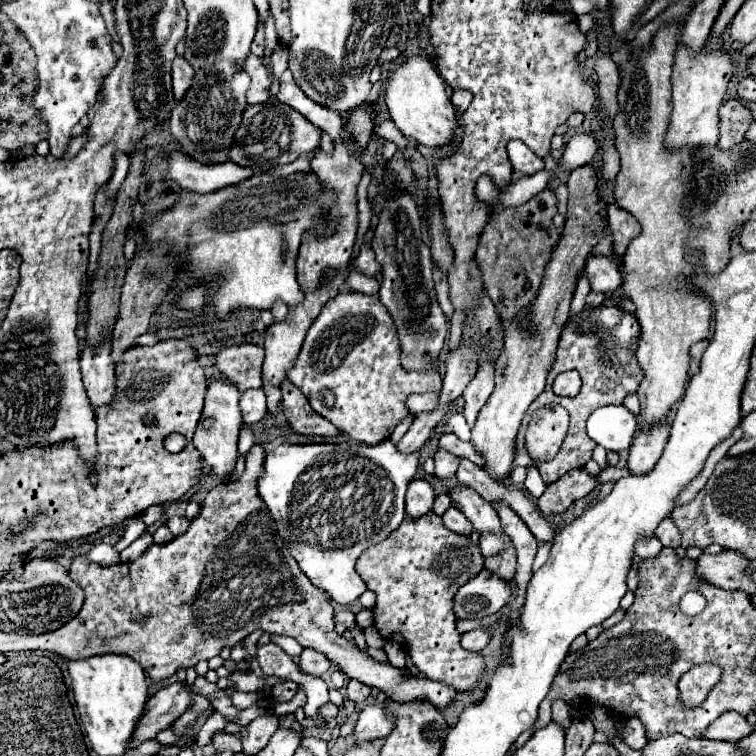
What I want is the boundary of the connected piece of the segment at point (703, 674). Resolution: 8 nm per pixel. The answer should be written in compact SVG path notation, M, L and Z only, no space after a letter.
M712 664L704 666L694 666L680 678L678 688L712 688L720 678L720 668Z

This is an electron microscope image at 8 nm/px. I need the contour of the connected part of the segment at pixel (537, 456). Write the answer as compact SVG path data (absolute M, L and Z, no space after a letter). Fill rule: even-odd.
M560 404L538 408L528 424L525 445L530 456L539 462L552 460L568 430L568 412Z

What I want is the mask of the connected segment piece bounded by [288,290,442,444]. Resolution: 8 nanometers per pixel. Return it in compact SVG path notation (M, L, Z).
M352 290L340 292L322 308L304 338L300 356L288 372L288 380L304 392L320 416L364 444L378 444L390 438L396 424L408 414L404 406L408 394L436 392L442 388L438 366L428 372L402 370L392 316L376 296Z

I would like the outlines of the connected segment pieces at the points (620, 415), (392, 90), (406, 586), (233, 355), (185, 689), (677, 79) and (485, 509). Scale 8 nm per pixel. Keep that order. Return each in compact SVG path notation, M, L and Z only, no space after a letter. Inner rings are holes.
M622 404L602 406L588 418L588 436L596 444L614 452L632 444L637 427L636 416Z
M408 56L396 70L390 72L390 78L384 86L384 100L390 110L390 116L398 130L404 136L416 138L418 144L438 148L452 140L458 126L456 112L446 96L446 84L440 78L434 62L426 56Z
M428 512L422 518L404 518L400 528L392 532L392 536L368 548L356 562L356 570L366 582L368 590L372 590L378 596L374 606L374 624L380 630L380 634L386 640L398 642L424 676L428 676L430 680L440 680L442 684L448 684L456 690L472 688L484 672L482 656L460 646L460 634L456 632L456 618L452 612L452 596L456 594L456 590L466 580L476 576L482 568L484 558L478 546L474 546L470 538L466 540L464 536L458 536L452 530L448 530L442 524L442 518L434 512Z
M240 344L228 346L214 354L214 368L220 372L220 378L234 384L240 392L250 388L262 388L262 360L264 348L258 344Z
M174 682L166 688L160 688L150 700L148 700L148 708L140 720L140 724L136 726L134 734L132 734L132 746L138 746L144 740L156 738L156 734L168 726L174 724L174 720L178 716L184 714L184 710L190 704L190 696L192 696L192 688L186 682Z
M678 46L676 50L676 60L674 60L674 72L672 72L672 116L670 116L670 126L666 132L666 148L668 150L680 150L684 146L698 148L698 146L716 146L718 144L718 108L722 106L726 86L732 76L732 58L726 52L698 52L692 54L690 50Z
M460 486L452 490L452 500L456 500L458 508L466 514L466 518L472 522L474 530L482 534L502 534L500 518L496 508L486 502L480 494L476 494L468 486Z

